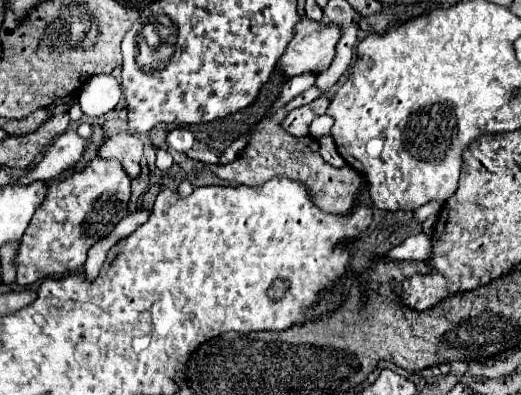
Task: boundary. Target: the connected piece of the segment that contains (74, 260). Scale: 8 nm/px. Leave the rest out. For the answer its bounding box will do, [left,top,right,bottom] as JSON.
[16,156,130,286]

